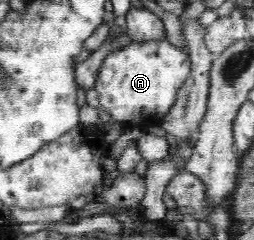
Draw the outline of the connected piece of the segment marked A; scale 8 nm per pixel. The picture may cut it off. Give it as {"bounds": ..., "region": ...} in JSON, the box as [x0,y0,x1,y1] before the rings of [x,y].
{"bounds":[95,41,191,128],"region":[[[169,41],[134,43],[108,55],[102,62],[100,71],[95,77],[95,89],[101,107],[111,115],[112,119],[126,127],[149,128],[160,124],[168,115],[176,101],[176,94],[191,72],[191,59],[184,51],[180,51]]]}

